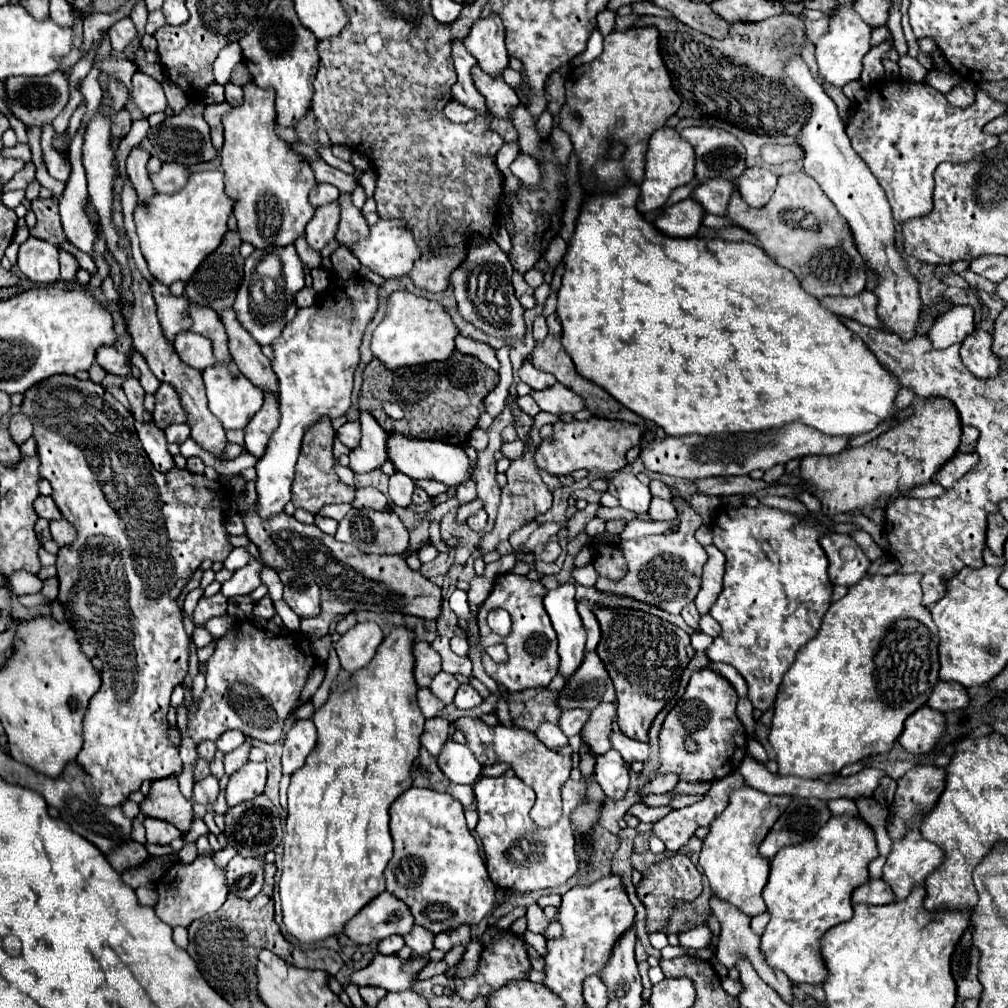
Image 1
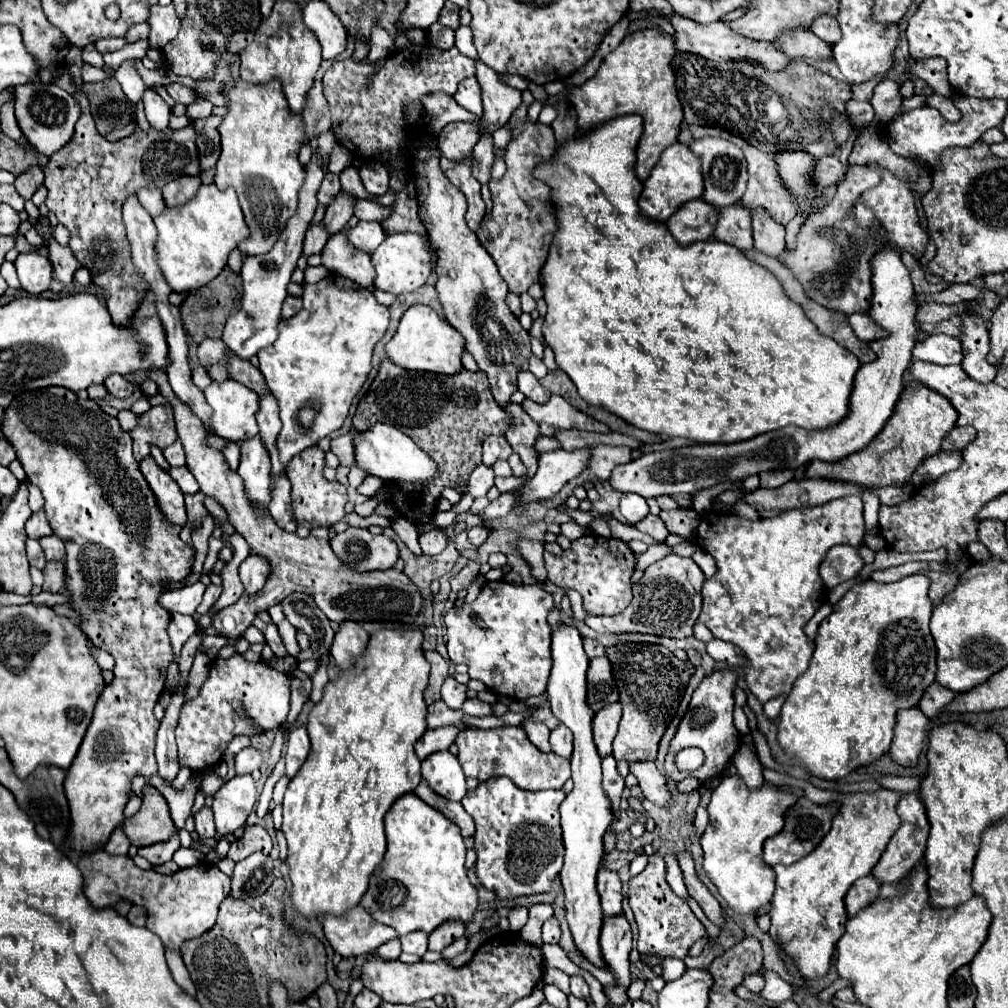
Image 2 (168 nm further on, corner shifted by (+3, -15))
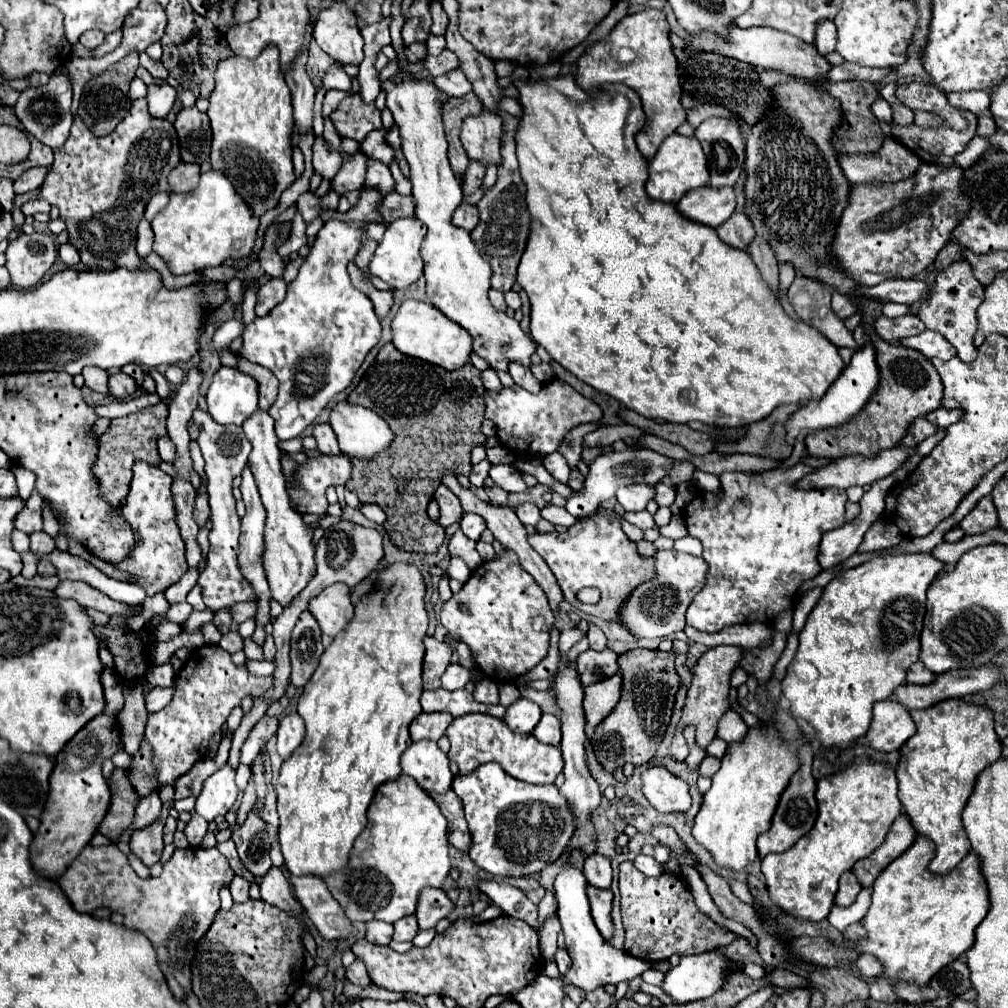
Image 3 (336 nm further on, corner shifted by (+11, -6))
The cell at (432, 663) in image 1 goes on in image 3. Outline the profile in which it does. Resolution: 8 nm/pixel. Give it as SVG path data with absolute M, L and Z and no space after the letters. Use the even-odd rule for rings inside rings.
M425 636L425 648L427 652L423 658L423 690L435 690L439 688L439 678L443 670L451 662L453 650L431 636Z

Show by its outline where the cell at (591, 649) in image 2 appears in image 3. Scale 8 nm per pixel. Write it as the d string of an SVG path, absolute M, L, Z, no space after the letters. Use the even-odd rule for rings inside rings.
M589 624L587 640L589 640L589 646L591 646L593 650L603 650L603 648L605 648L605 642L607 642L603 630L601 630L599 626L595 626L595 624Z

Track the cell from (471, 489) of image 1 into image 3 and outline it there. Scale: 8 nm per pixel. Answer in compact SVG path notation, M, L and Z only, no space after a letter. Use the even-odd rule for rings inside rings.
M483 460L483 462L475 464L475 466L471 468L471 474L469 474L471 484L473 484L473 486L483 486L483 482L485 482L485 478L487 478L487 474L489 474L489 468L491 468L489 460Z

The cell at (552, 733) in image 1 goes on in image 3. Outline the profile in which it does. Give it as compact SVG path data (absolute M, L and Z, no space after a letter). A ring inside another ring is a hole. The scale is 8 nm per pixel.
M517 698L505 714L505 724L513 730L513 732L521 732L521 734L531 734L533 728L539 724L541 718L541 710L535 702L527 700L527 698Z

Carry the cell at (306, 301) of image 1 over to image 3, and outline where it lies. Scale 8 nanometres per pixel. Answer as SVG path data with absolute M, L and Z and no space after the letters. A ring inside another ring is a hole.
M271 278L257 292L257 316L265 316L275 304L283 302L287 294L287 282L283 278Z

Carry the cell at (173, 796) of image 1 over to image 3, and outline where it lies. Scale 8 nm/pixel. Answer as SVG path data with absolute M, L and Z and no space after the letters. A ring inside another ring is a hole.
M115 768L111 784L111 806L99 826L99 832L103 832L113 842L117 842L117 838L133 824L137 802L139 794L131 784L129 774L121 768Z

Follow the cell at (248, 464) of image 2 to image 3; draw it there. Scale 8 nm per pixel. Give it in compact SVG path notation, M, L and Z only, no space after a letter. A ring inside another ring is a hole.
M245 466L243 468L243 474L241 474L243 482L241 482L241 494L243 494L243 502L245 502L245 516L241 518L241 536L239 536L239 570L241 574L251 582L253 590L255 590L255 602L257 602L257 628L255 628L255 634L251 636L259 646L265 642L265 632L263 632L263 626L269 622L269 582L267 582L267 576L265 576L265 568L263 568L263 554L265 554L265 540L263 540L263 532L265 532L265 510L263 510L263 504L261 504L261 498L259 498L259 492L257 492L257 484L255 484L255 478L251 474L251 468Z

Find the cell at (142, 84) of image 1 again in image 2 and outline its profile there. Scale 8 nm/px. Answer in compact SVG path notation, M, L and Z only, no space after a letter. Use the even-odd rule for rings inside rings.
M153 89L145 91L143 105L145 105L145 115L147 115L151 127L153 129L167 129L169 117L171 117L171 107Z

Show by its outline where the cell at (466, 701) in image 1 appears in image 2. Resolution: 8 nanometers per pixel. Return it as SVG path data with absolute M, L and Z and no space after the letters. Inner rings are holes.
M475 697L475 699L467 699L467 701L463 703L463 711L469 713L469 715L483 717L483 715L491 715L491 713L493 713L493 705Z

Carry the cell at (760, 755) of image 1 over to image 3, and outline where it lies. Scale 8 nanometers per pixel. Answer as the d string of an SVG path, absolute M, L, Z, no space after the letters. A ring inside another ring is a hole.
M857 758L849 768L821 778L815 794L819 816L811 832L799 838L791 850L767 854L761 860L771 902L783 912L809 922L821 922L829 916L835 906L839 876L849 872L857 860L869 856L883 842L903 808L897 796L895 770L867 758Z

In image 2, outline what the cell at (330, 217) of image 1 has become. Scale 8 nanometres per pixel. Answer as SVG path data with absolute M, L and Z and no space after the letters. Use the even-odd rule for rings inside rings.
M339 191L339 195L333 199L333 203L327 207L327 213L323 217L323 225L329 229L329 233L337 233L343 231L343 227L347 225L347 221L353 217L353 207L351 207L351 199L357 199L353 193L347 191Z

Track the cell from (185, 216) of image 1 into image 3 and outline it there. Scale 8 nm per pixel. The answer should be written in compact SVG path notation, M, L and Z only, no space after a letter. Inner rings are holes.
M209 170L201 174L199 186L193 192L171 194L169 204L153 218L153 250L165 260L171 274L189 274L209 266L221 266L227 258L249 256L255 244L257 226L259 218L243 206L231 182L223 174Z

